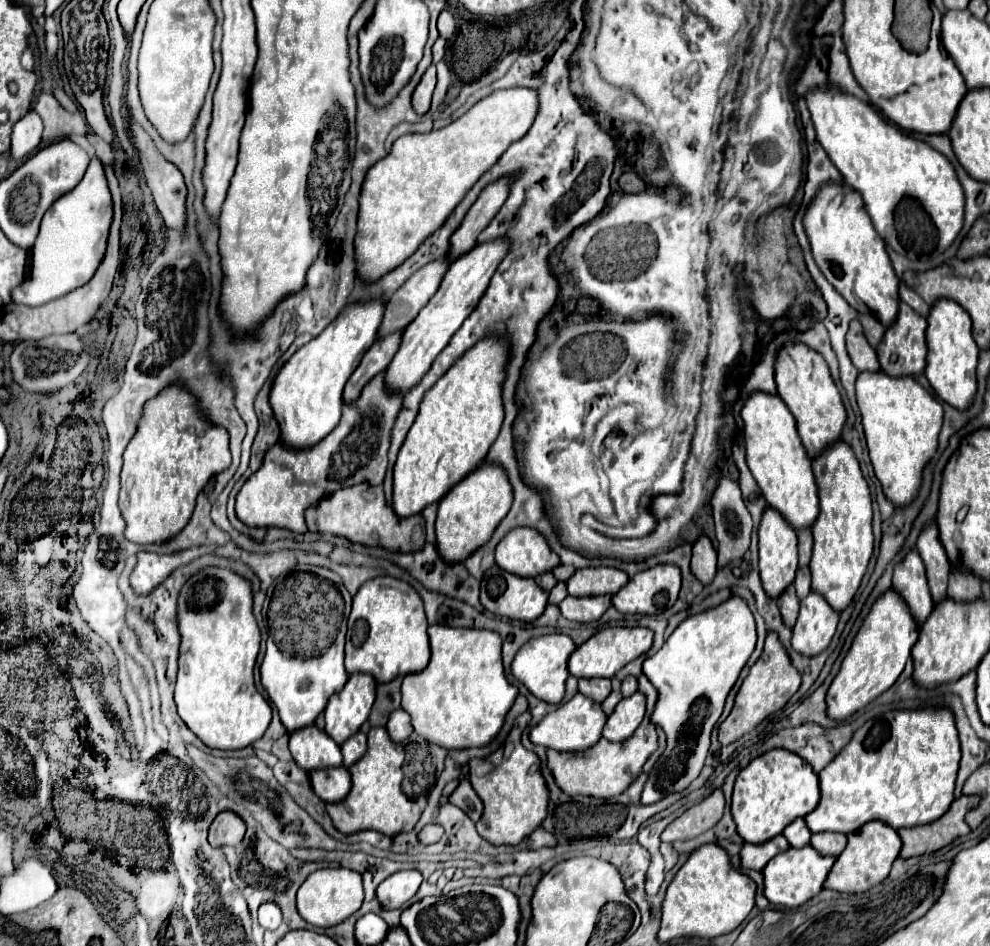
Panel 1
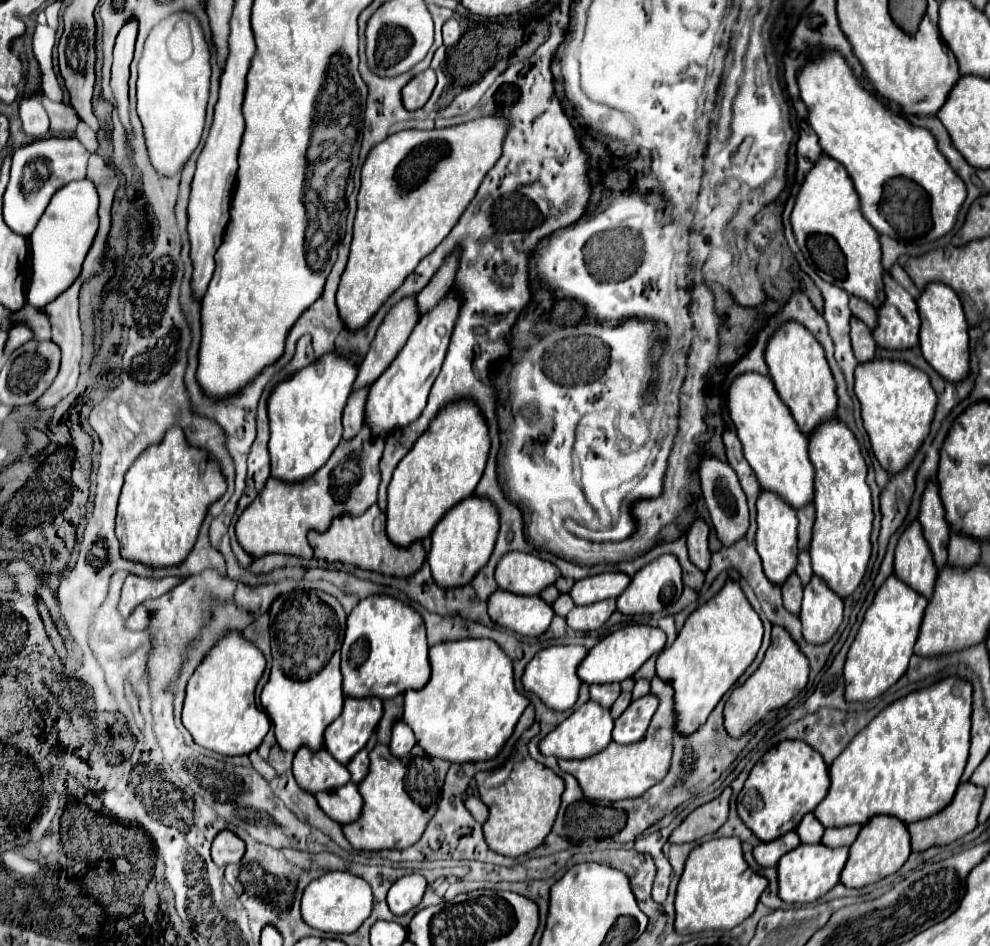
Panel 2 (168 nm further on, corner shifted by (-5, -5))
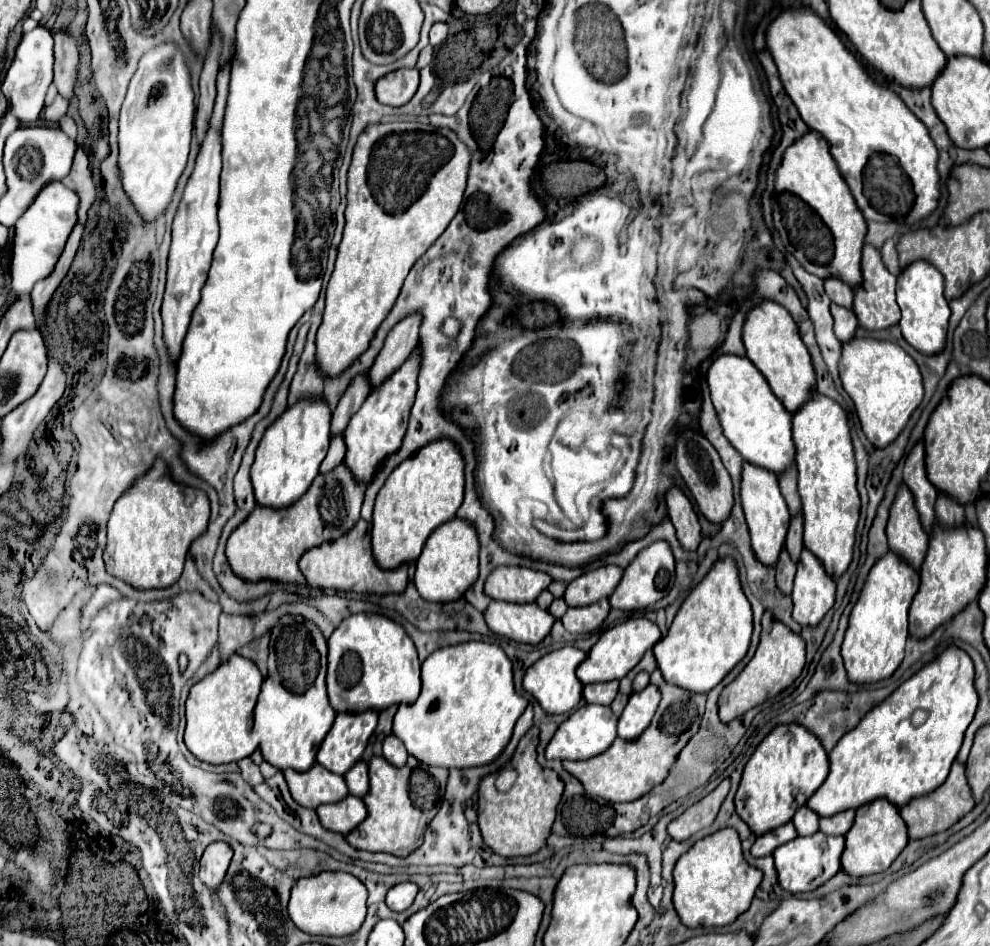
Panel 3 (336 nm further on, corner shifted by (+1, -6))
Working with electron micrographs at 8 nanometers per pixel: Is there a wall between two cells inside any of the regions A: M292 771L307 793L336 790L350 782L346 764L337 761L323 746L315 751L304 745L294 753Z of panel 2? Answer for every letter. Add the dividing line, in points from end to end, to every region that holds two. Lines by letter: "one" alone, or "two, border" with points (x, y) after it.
A: one

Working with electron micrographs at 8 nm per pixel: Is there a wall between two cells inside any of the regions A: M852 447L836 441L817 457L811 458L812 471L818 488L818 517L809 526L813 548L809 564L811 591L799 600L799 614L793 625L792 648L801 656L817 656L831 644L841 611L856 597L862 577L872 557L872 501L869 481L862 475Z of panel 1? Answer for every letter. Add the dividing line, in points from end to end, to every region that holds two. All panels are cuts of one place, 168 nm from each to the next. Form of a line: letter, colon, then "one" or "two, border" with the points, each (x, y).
A: two, border (811, 590), (816, 590), (839, 612)

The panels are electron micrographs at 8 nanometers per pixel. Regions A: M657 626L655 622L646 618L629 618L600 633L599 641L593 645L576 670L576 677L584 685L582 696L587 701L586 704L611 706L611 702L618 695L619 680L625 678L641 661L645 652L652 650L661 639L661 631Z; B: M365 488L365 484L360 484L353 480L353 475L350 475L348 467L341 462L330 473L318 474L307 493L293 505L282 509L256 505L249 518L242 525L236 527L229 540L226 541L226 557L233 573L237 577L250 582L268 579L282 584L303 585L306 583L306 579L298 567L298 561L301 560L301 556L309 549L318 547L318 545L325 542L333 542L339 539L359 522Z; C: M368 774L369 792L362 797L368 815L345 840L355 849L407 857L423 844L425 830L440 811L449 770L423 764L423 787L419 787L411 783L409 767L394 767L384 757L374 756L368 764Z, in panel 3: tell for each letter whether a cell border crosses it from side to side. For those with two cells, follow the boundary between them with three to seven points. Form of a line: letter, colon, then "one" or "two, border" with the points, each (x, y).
A: two, border (618, 680), (592, 682), (584, 686)
B: one
C: one

